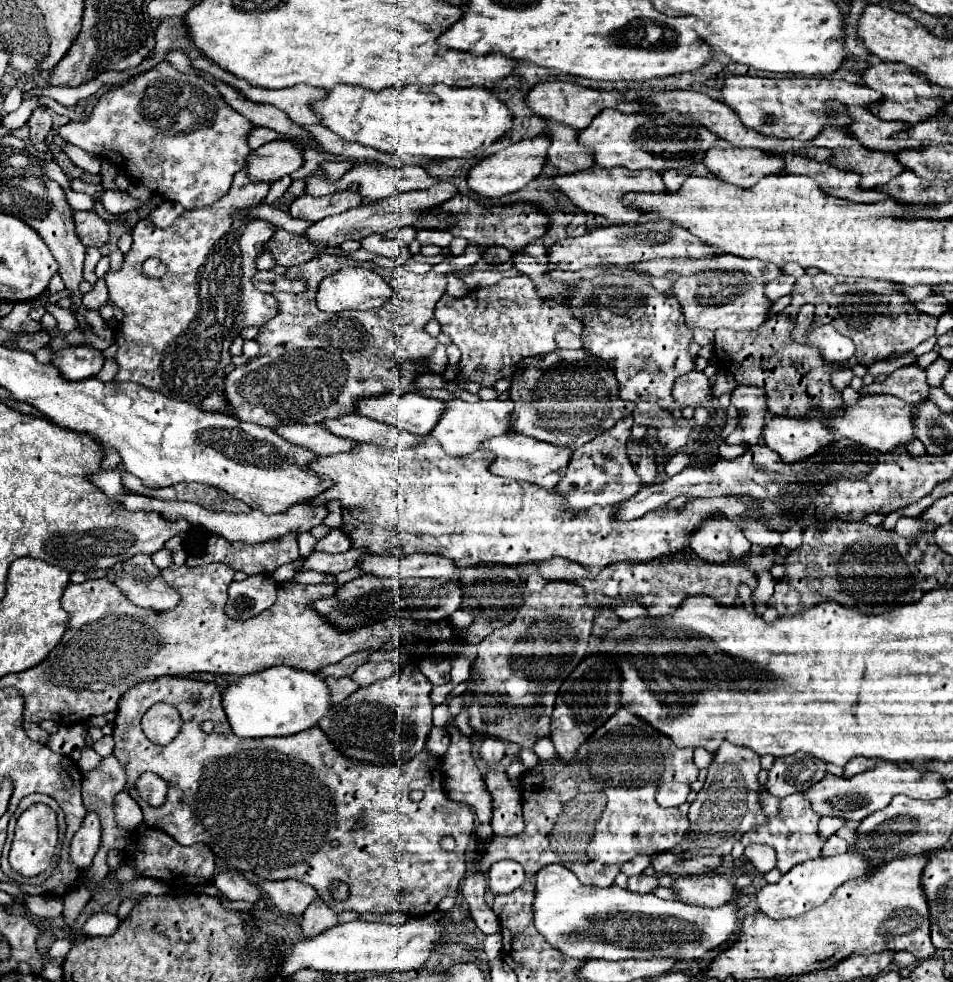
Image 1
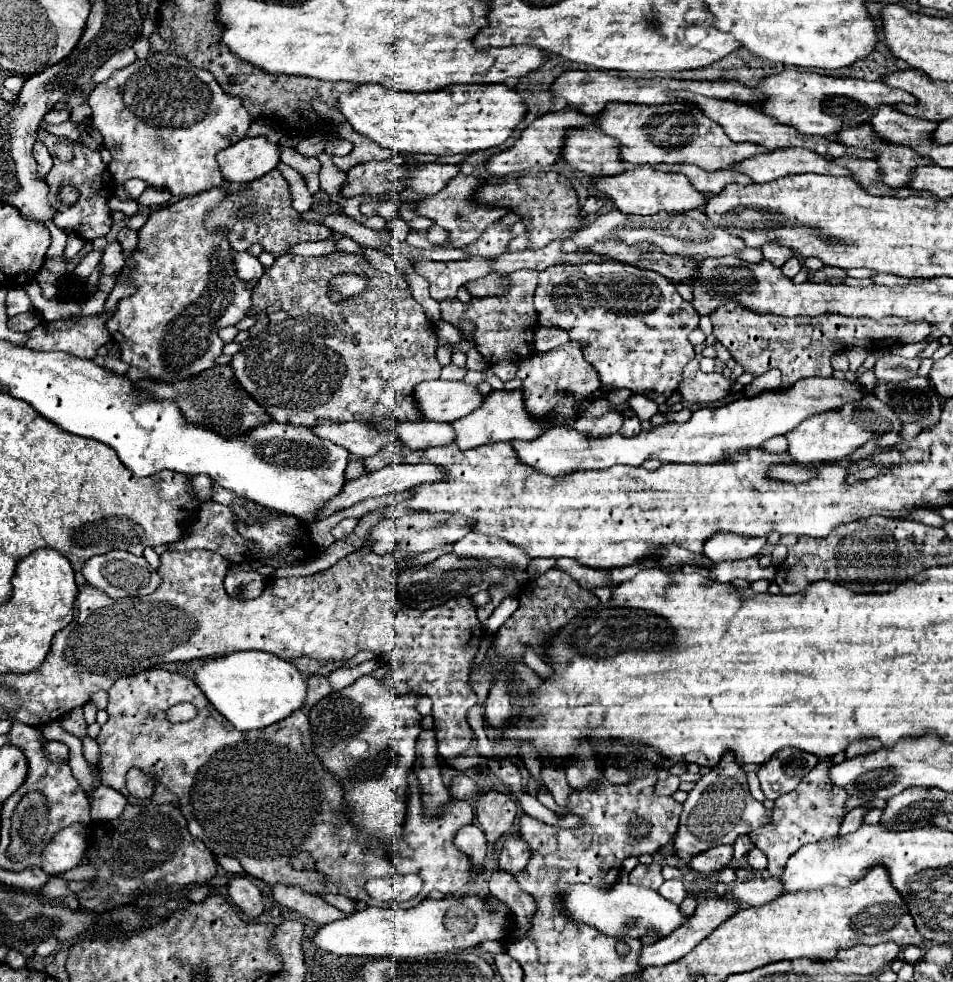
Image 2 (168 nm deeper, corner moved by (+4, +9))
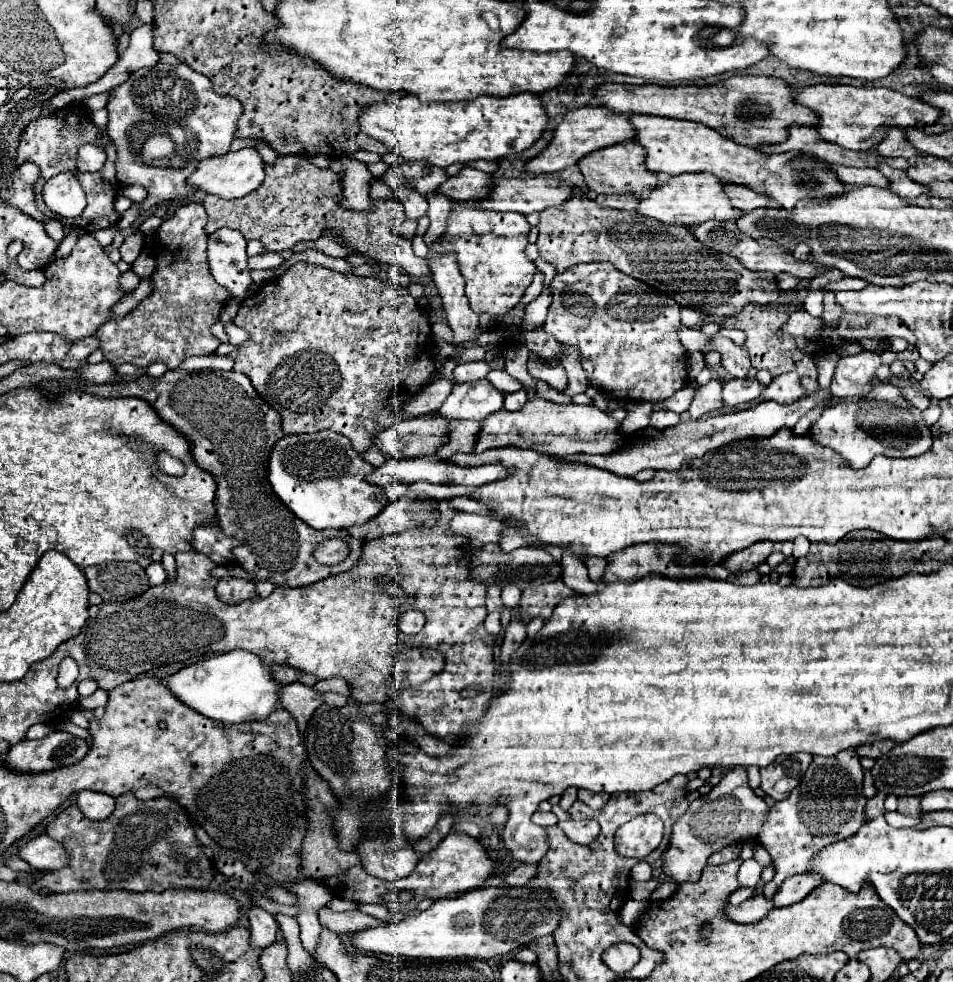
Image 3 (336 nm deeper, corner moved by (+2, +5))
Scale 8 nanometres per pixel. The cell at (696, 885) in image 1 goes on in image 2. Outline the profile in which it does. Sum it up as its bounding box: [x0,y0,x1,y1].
[731,878,781,906]

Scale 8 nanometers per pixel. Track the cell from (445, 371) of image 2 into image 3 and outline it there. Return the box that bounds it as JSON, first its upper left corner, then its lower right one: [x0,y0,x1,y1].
[455,362,491,382]

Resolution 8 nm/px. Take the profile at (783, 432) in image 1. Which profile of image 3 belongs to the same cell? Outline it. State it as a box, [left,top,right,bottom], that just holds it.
[809,382,933,468]

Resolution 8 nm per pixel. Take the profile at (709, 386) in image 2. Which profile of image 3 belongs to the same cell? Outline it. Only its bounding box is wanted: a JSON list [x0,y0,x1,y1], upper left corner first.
[723,378,765,408]

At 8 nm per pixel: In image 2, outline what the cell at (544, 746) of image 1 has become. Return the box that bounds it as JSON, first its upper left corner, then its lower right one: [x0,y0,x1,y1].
[541,762,571,806]

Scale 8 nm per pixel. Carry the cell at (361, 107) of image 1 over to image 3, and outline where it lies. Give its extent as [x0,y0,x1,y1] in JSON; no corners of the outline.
[361,94,549,168]

